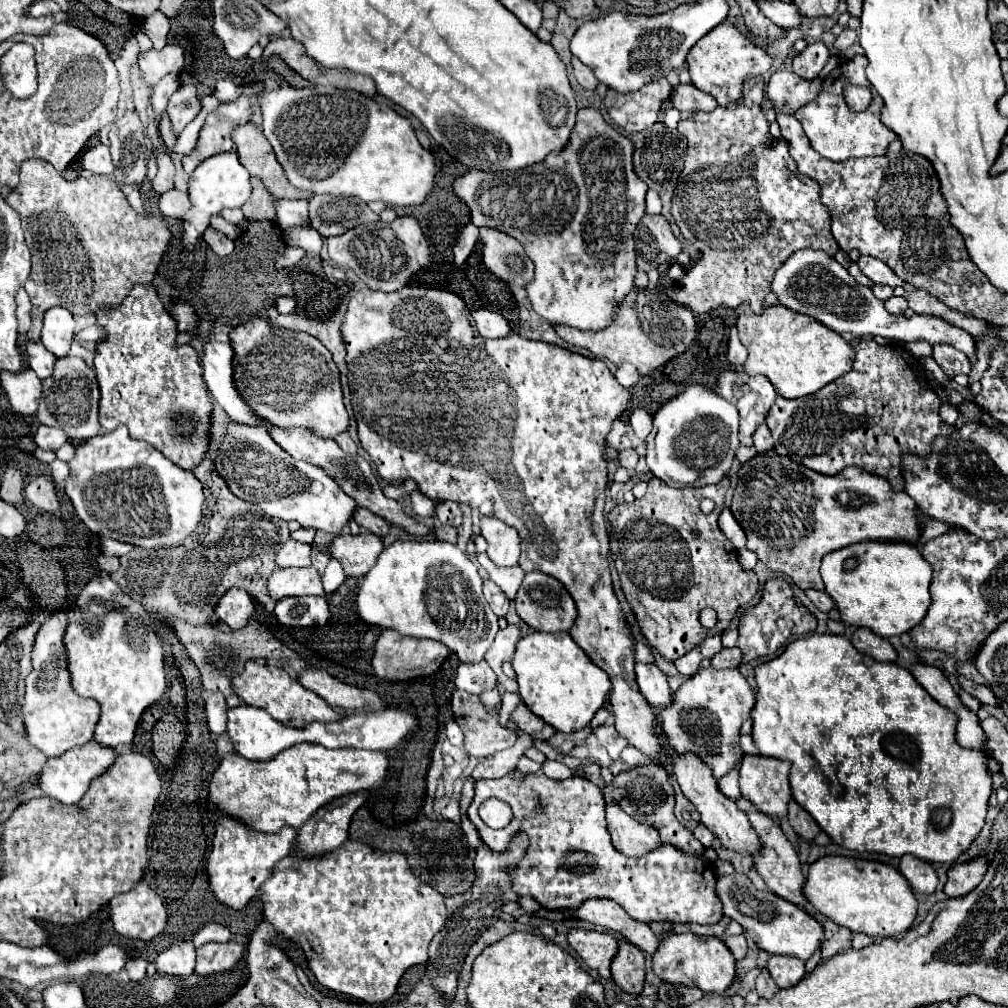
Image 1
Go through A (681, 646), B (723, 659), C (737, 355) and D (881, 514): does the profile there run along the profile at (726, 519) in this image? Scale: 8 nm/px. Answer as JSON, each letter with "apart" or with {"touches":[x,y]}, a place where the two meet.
{"A":{"touches":[723,532]},"B":"apart","C":"apart","D":{"touches":[739,525]}}

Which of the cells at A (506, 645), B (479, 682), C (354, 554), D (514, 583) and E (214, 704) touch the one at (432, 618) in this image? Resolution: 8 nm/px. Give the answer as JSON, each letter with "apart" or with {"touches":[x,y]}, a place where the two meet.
{"A":{"touches":[491,644]},"B":{"touches":[472,662]},"C":{"touches":[374,563]},"D":{"touches":[477,563]},"E":"apart"}

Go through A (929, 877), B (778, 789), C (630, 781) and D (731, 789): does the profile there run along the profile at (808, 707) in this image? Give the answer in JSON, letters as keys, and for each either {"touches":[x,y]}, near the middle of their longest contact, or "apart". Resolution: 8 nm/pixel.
{"A":{"touches":[916,857]},"B":{"touches":[789,770]},"C":"apart","D":"apart"}

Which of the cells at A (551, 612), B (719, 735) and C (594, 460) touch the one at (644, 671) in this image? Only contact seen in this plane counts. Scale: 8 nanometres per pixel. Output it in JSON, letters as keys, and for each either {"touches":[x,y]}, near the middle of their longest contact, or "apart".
{"A":"apart","B":{"touches":[667,704]},"C":{"touches":[640,691]}}

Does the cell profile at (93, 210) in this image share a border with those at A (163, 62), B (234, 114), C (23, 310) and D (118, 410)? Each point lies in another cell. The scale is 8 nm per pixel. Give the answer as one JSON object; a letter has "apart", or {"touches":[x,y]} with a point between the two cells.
{"A":"apart","B":"apart","C":{"touches":[30,309]},"D":{"touches":[123,298]}}

